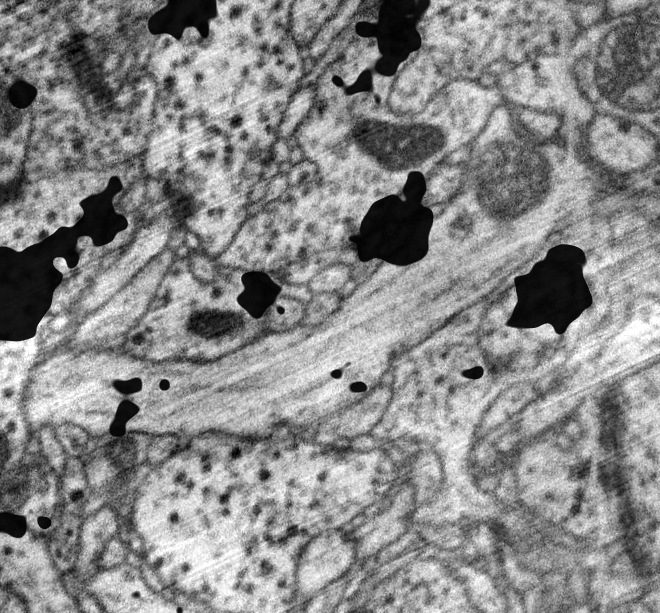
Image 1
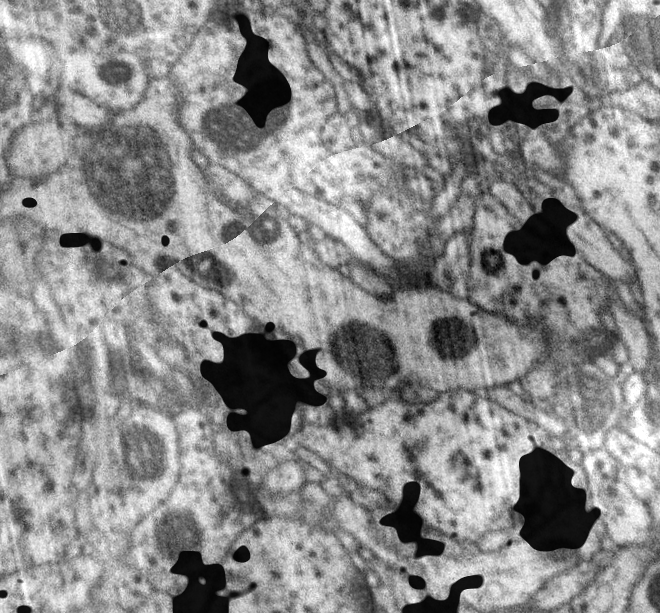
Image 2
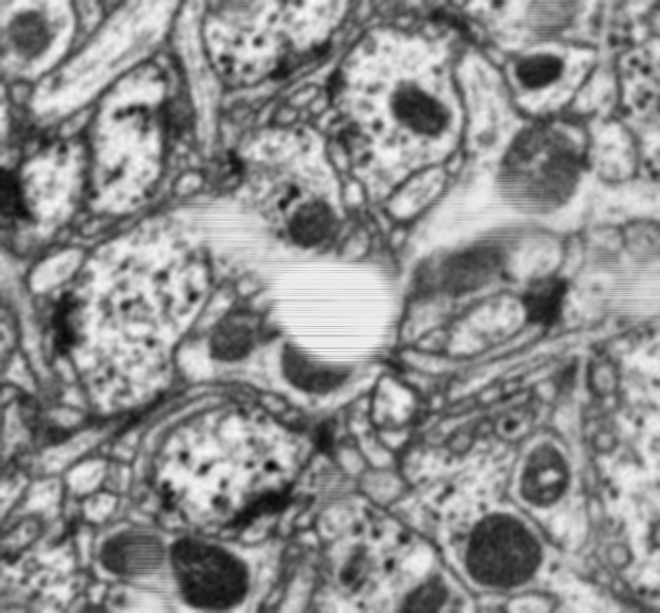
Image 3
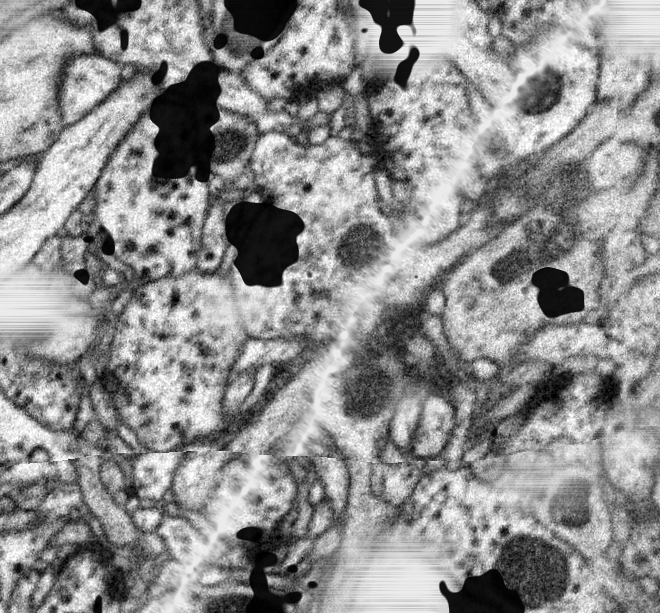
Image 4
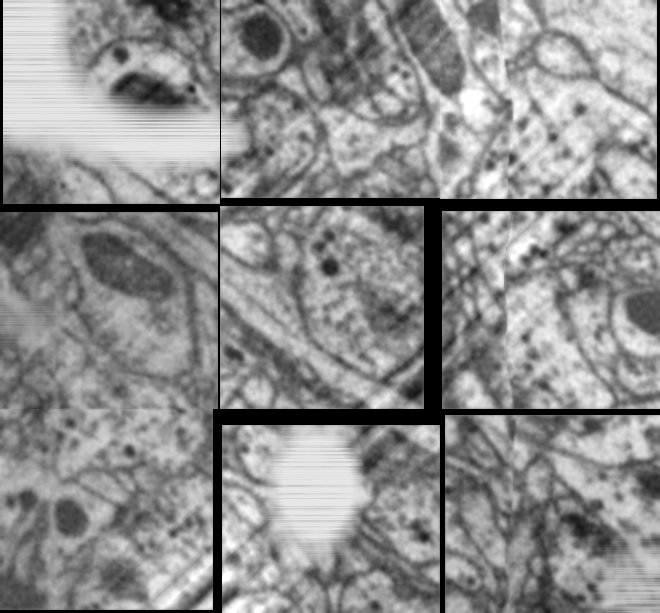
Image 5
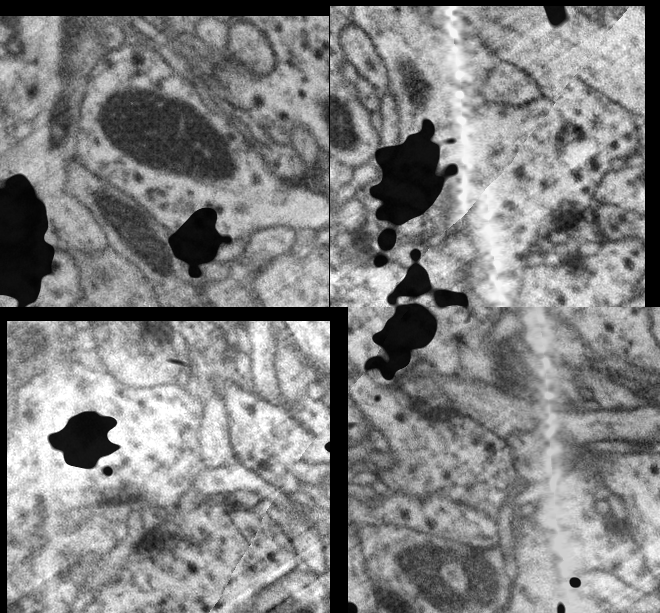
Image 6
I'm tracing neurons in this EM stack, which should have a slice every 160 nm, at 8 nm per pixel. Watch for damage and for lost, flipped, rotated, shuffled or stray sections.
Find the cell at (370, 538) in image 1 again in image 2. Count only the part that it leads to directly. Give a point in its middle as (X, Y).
(491, 581)

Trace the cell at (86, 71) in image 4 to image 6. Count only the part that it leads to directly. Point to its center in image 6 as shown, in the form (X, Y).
(509, 85)

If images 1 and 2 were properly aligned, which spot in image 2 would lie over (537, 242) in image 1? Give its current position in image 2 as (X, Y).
(112, 240)

